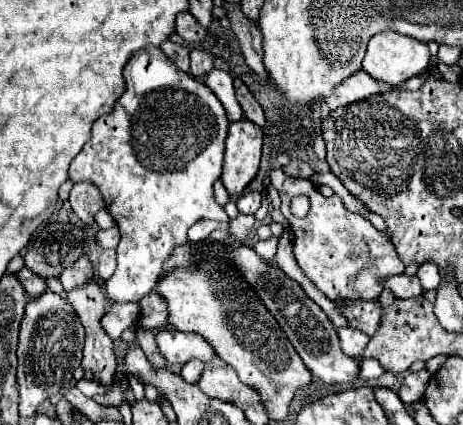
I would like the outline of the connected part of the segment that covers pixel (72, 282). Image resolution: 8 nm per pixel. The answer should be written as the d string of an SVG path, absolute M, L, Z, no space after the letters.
M85 257L77 259L77 263L69 265L69 267L67 267L65 271L61 271L61 275L59 275L59 281L63 283L65 291L83 285L83 283L87 283L89 279L93 279L93 267L91 267L91 263L89 263Z

